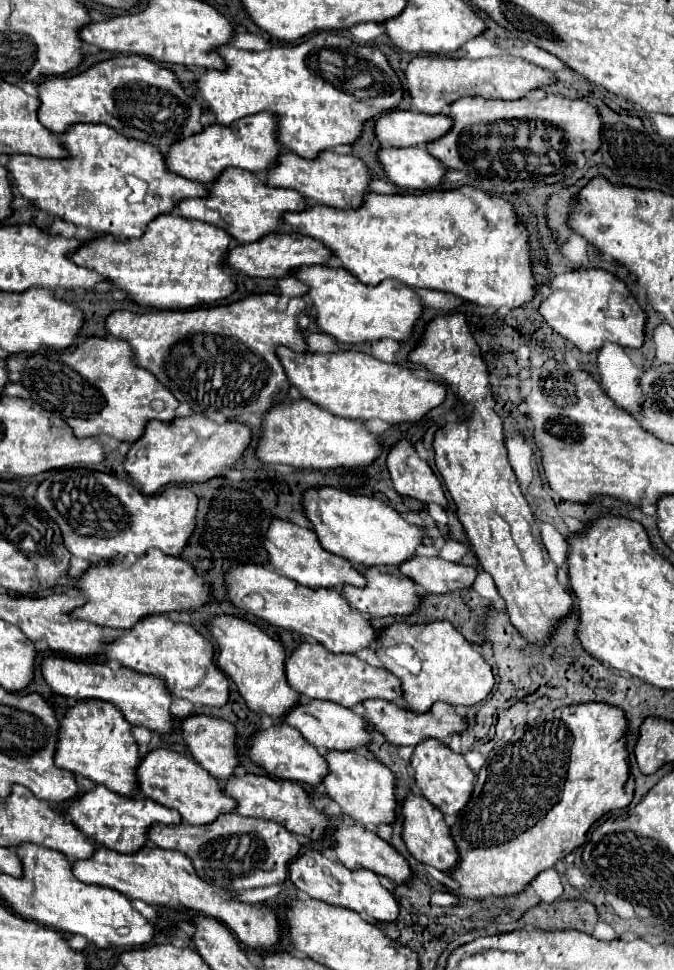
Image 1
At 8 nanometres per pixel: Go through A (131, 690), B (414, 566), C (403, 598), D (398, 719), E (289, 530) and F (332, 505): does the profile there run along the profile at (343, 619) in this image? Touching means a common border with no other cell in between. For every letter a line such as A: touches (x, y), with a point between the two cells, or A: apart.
A: apart
B: apart
C: touches (352, 606)
D: apart
E: touches (299, 582)
F: apart

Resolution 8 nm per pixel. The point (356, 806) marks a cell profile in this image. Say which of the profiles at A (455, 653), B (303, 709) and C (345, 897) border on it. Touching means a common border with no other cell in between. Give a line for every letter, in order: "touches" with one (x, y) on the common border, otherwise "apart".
A: apart
B: touches (341, 751)
C: apart

